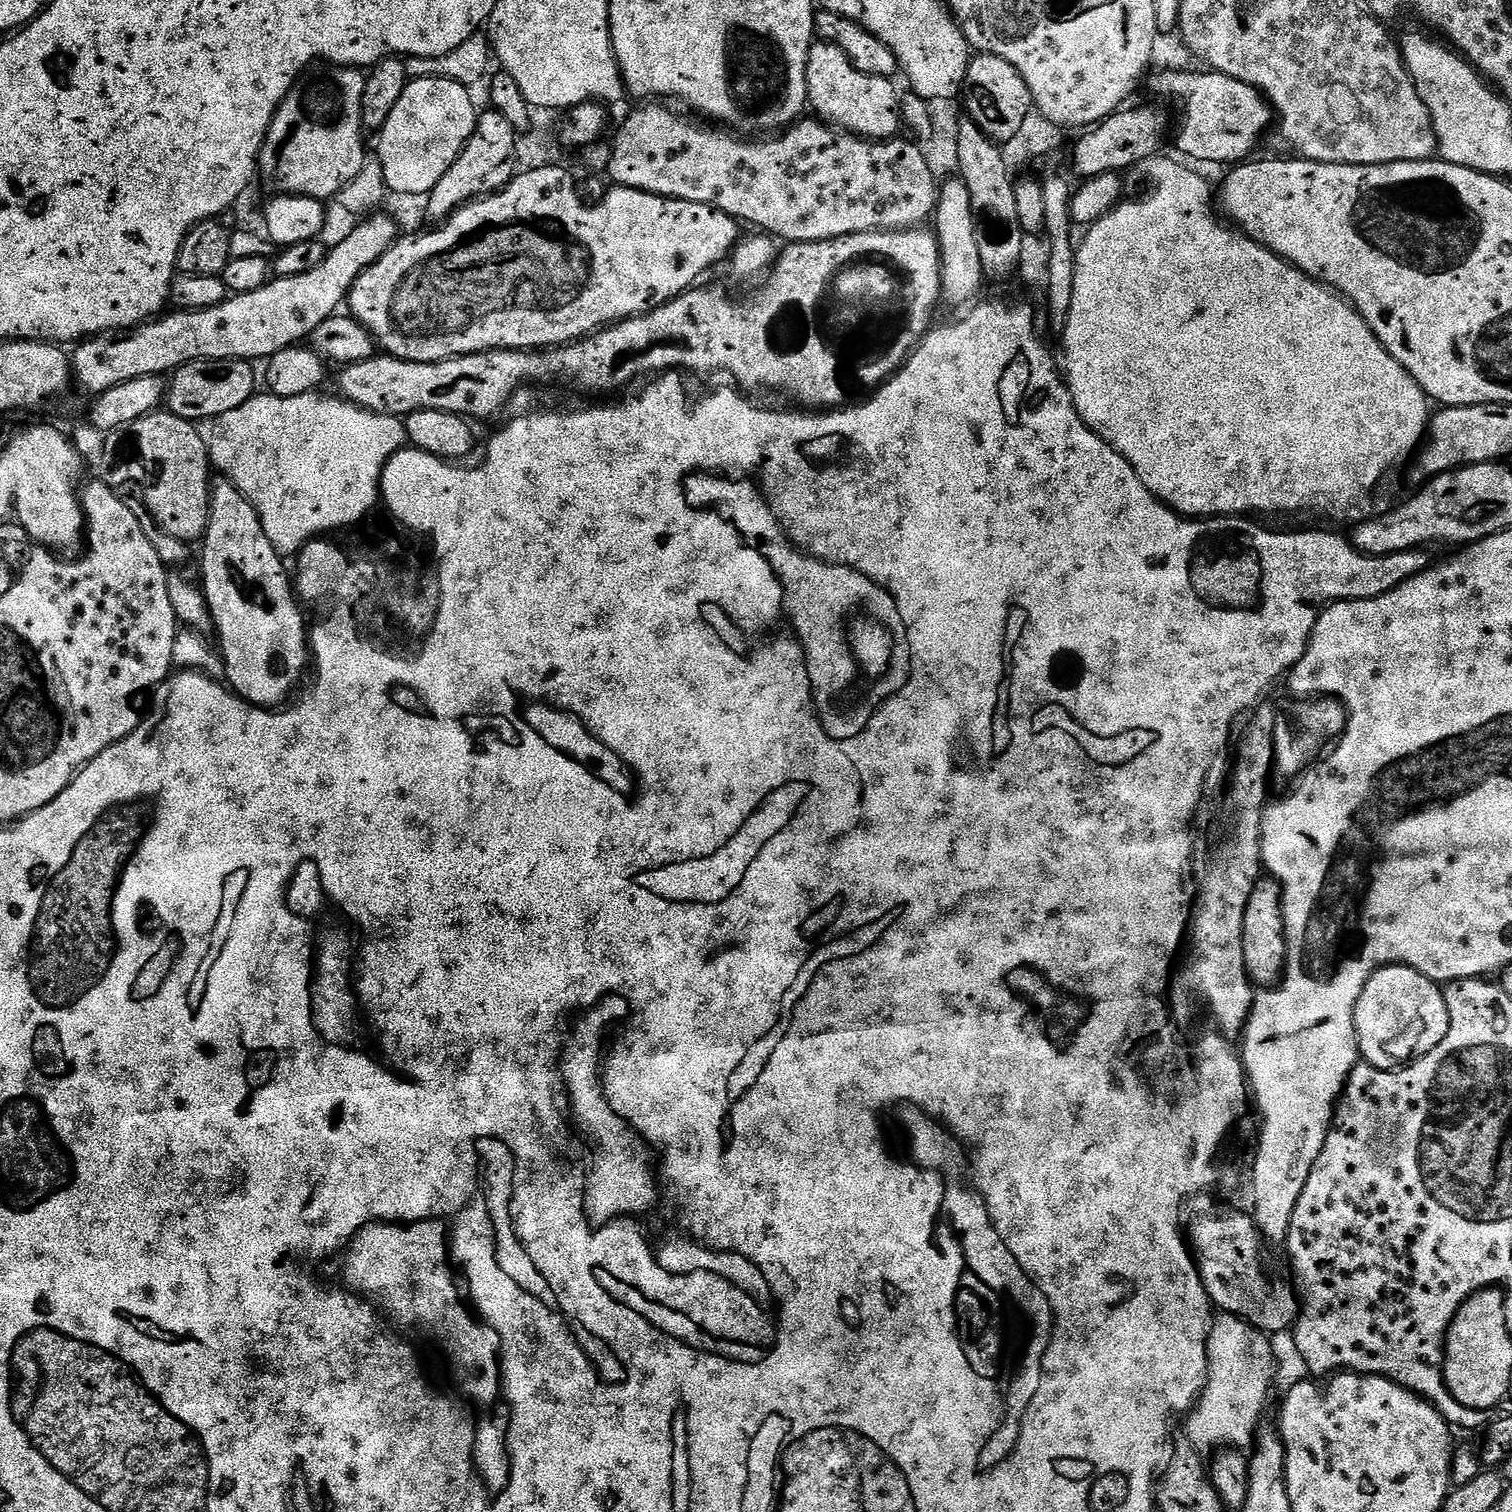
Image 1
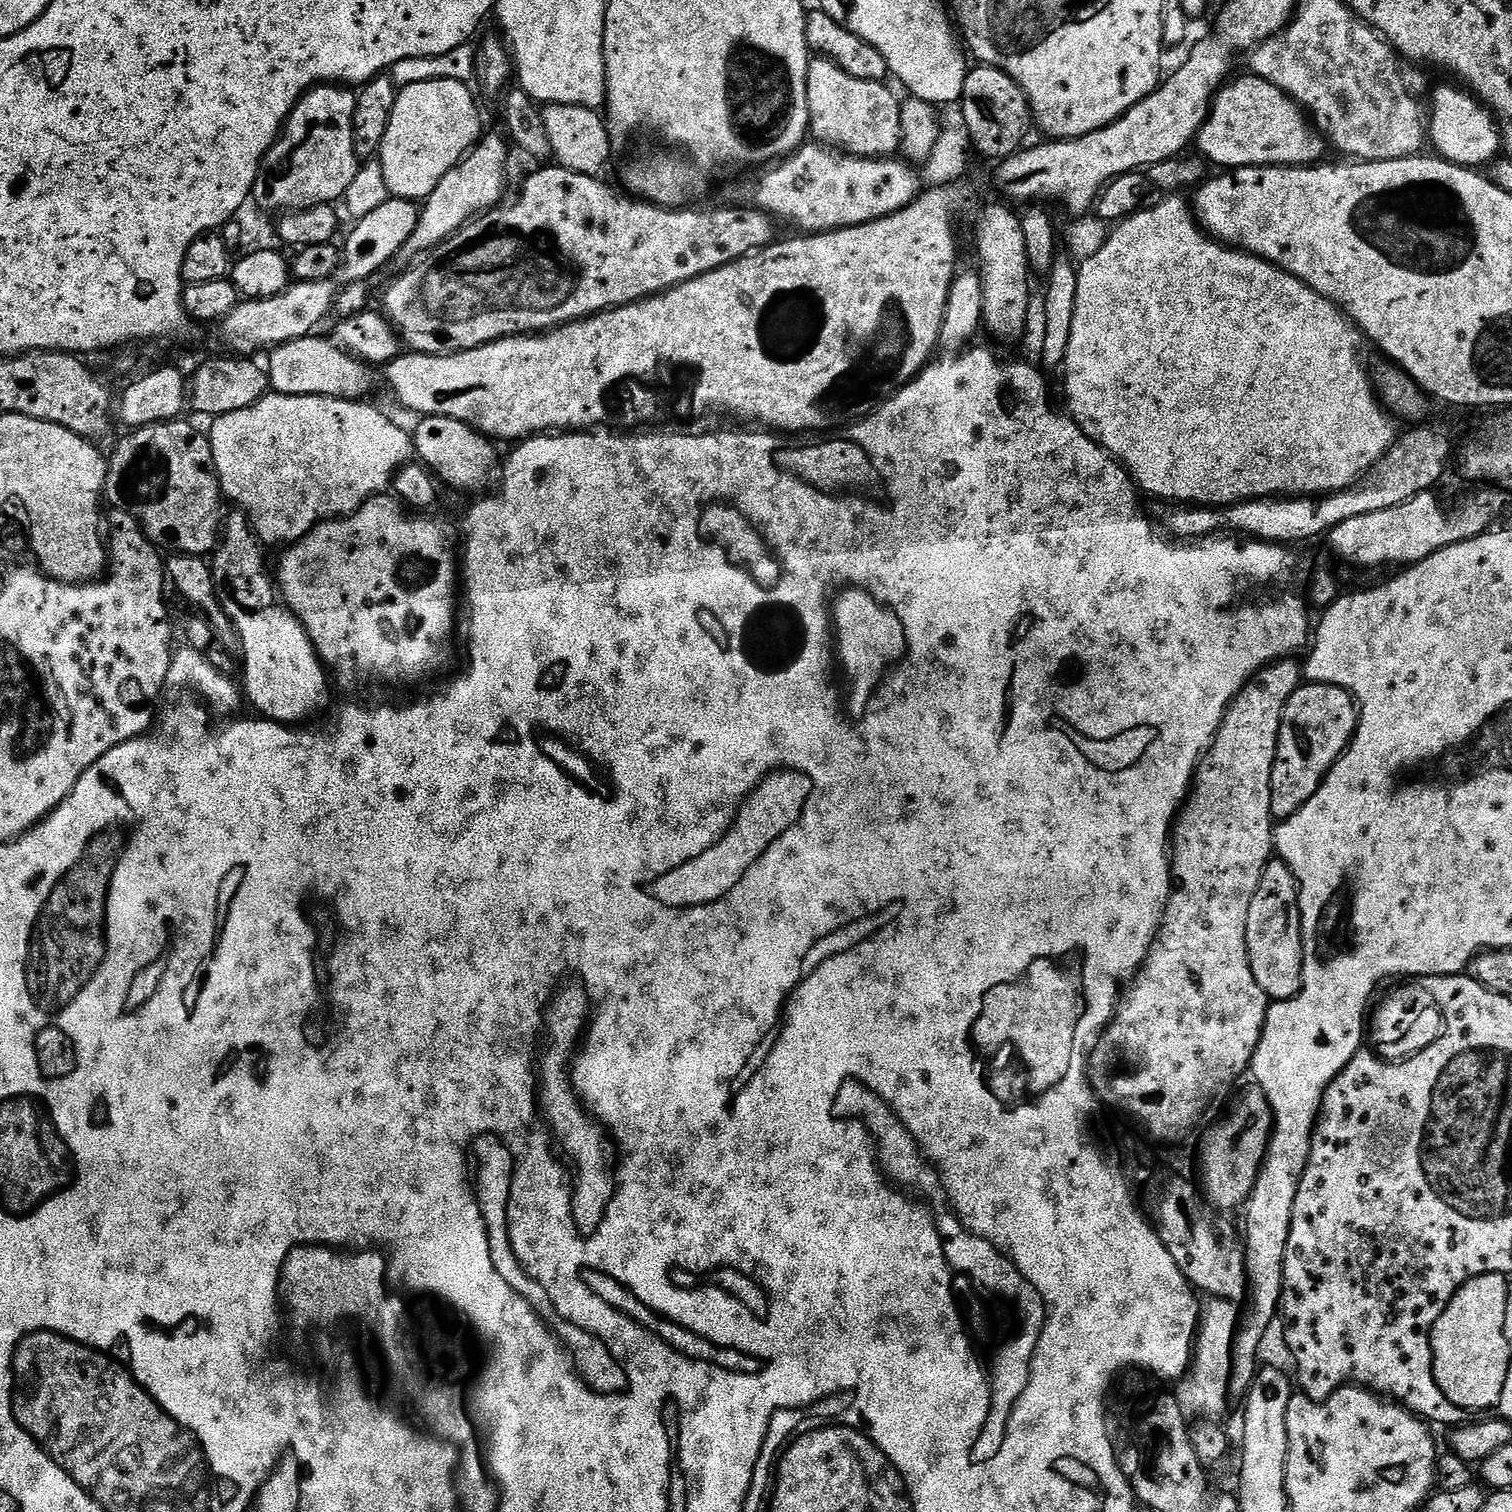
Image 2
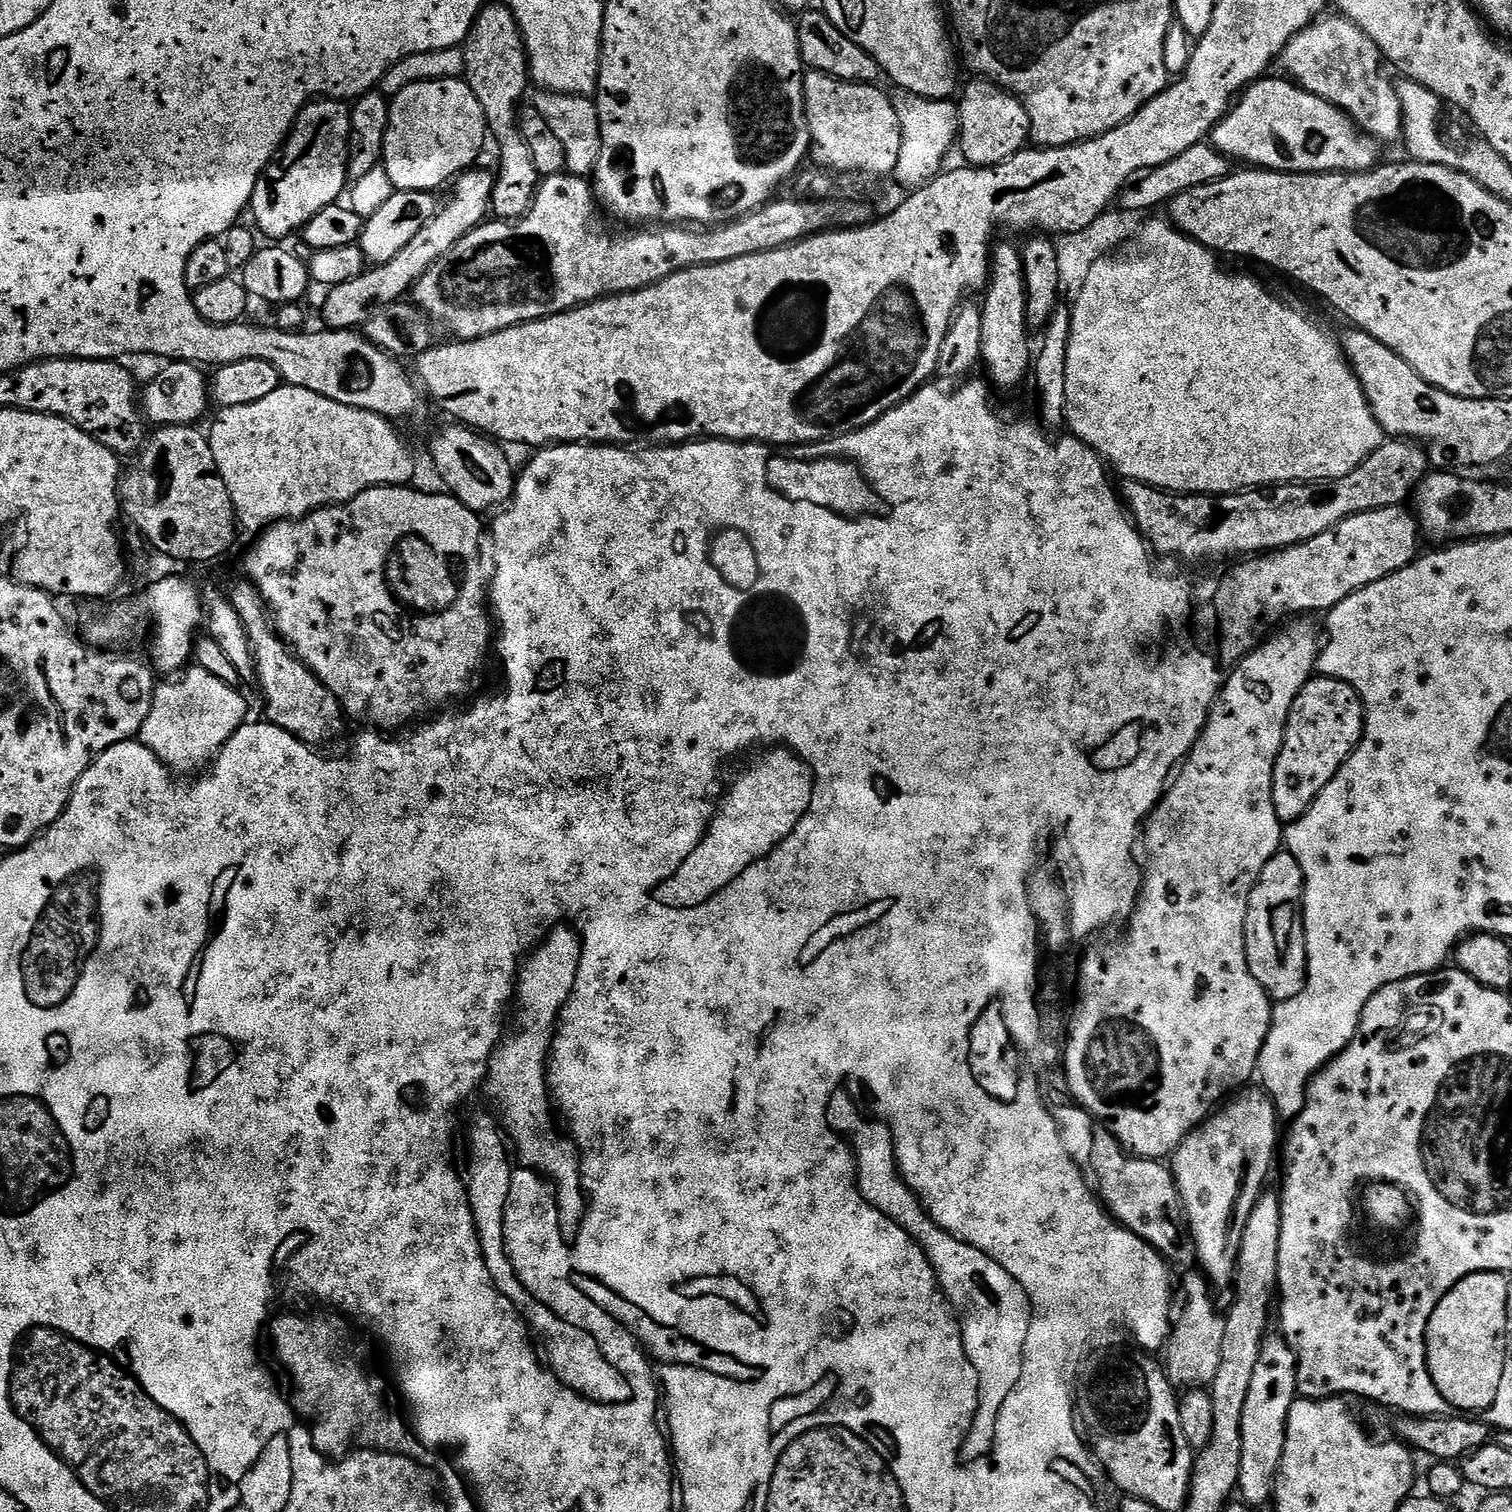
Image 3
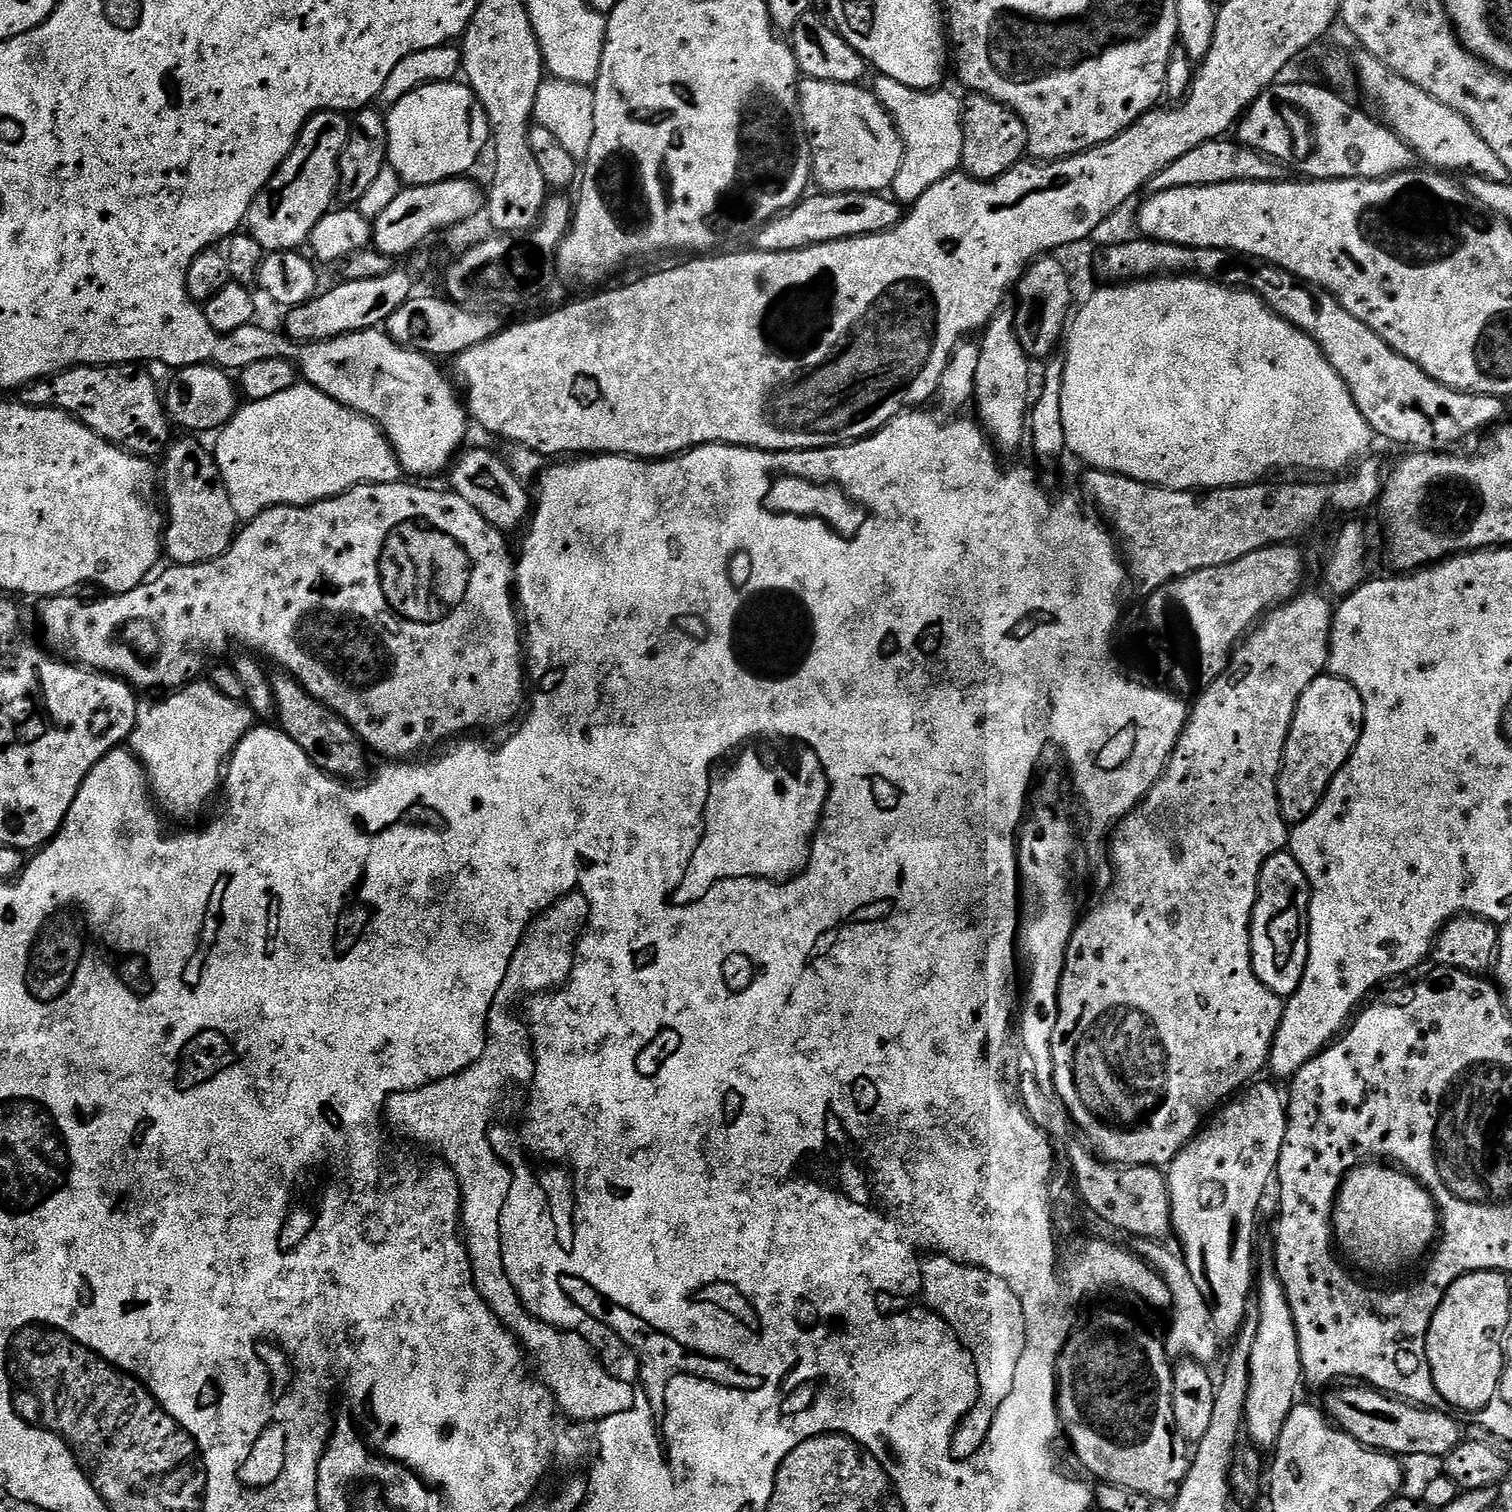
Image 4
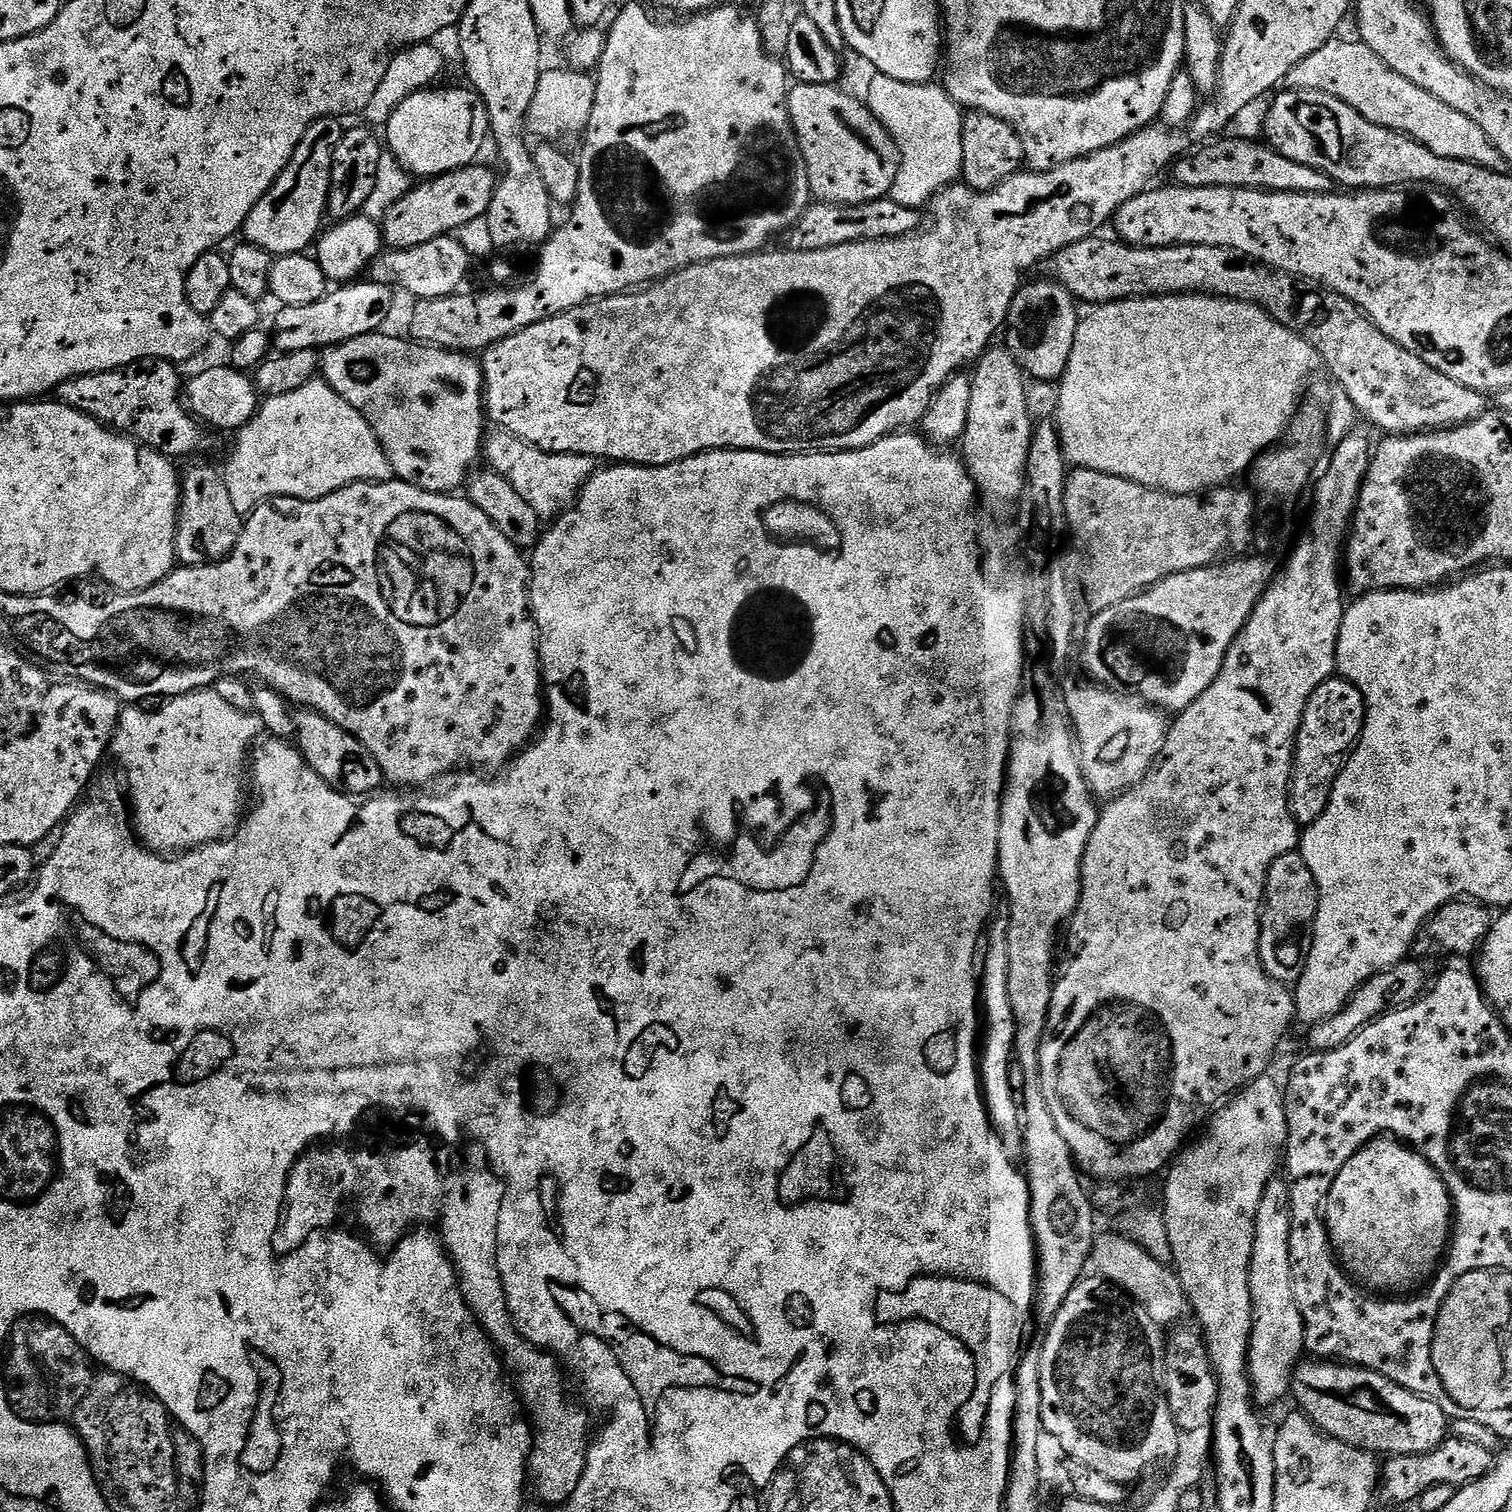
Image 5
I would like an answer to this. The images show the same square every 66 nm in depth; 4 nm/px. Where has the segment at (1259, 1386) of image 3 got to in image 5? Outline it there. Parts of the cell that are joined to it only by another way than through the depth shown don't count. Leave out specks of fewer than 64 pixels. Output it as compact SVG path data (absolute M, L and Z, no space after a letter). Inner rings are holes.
M1274 1178L1264 1188L1262 1198L1258 1202L1256 1215L1256 1237L1252 1247L1252 1266L1248 1269L1250 1282L1250 1298L1252 1299L1252 1333L1248 1347L1248 1379L1252 1381L1252 1398L1257 1405L1276 1404L1285 1395L1289 1395L1292 1387L1292 1376L1297 1364L1305 1355L1304 1323L1302 1310L1298 1310L1298 1302L1294 1298L1294 1282L1290 1266L1290 1226L1292 1211L1290 1210L1290 1190L1287 1179Z

